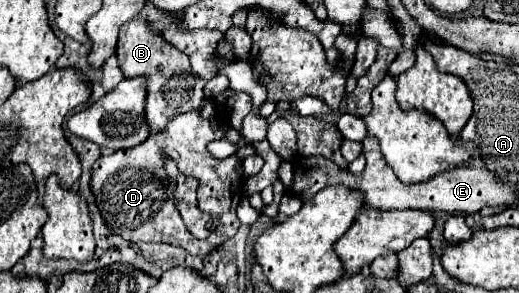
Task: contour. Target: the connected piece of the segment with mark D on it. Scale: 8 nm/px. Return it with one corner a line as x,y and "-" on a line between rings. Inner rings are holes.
226,106
216,108
216,120
220,124
220,130
212,130
210,124
198,116
198,110
180,114
168,122
168,128
164,132
150,134
146,142
130,150
116,150
114,154
102,154
94,162
90,190
96,198
96,206
110,232
116,232
118,236
130,242
166,242
172,246
180,246
190,254
200,254
200,256
210,254
214,248
222,246
222,242
230,240
238,232
240,222
236,218
236,206
242,198
242,186
244,186
244,180
234,172
238,158
228,156
226,160
218,160
206,148
210,140
220,140
224,136
222,122
228,120
-
162,154
168,154
176,162
182,174
198,179
199,208
220,218
220,224
211,231
208,238
198,240
186,230
174,206
174,190
172,190
174,184
166,180

